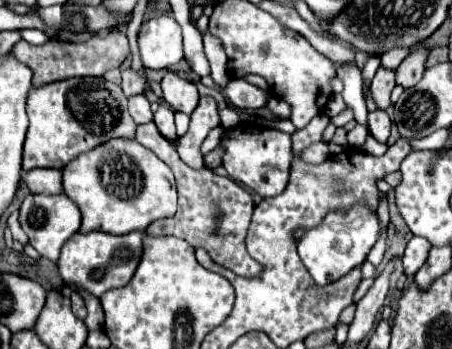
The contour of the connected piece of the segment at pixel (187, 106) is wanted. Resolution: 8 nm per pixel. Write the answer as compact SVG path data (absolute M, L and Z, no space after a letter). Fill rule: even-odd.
M169 71L169 73L165 73L161 87L163 87L163 99L175 111L181 111L181 113L187 113L187 115L193 113L193 109L199 103L199 93L197 93L195 83L191 83L191 81Z

